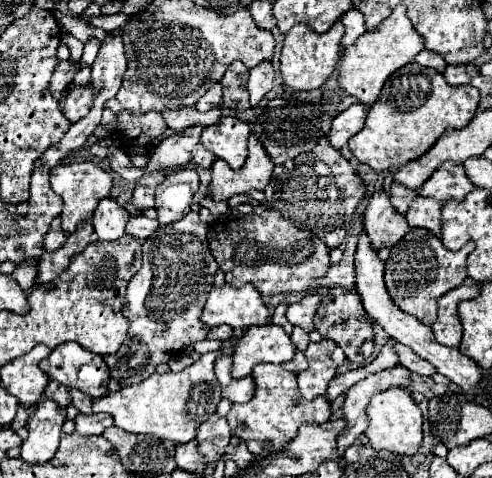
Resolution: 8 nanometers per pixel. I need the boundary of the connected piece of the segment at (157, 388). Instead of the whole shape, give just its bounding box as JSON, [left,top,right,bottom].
[92,337,234,443]

